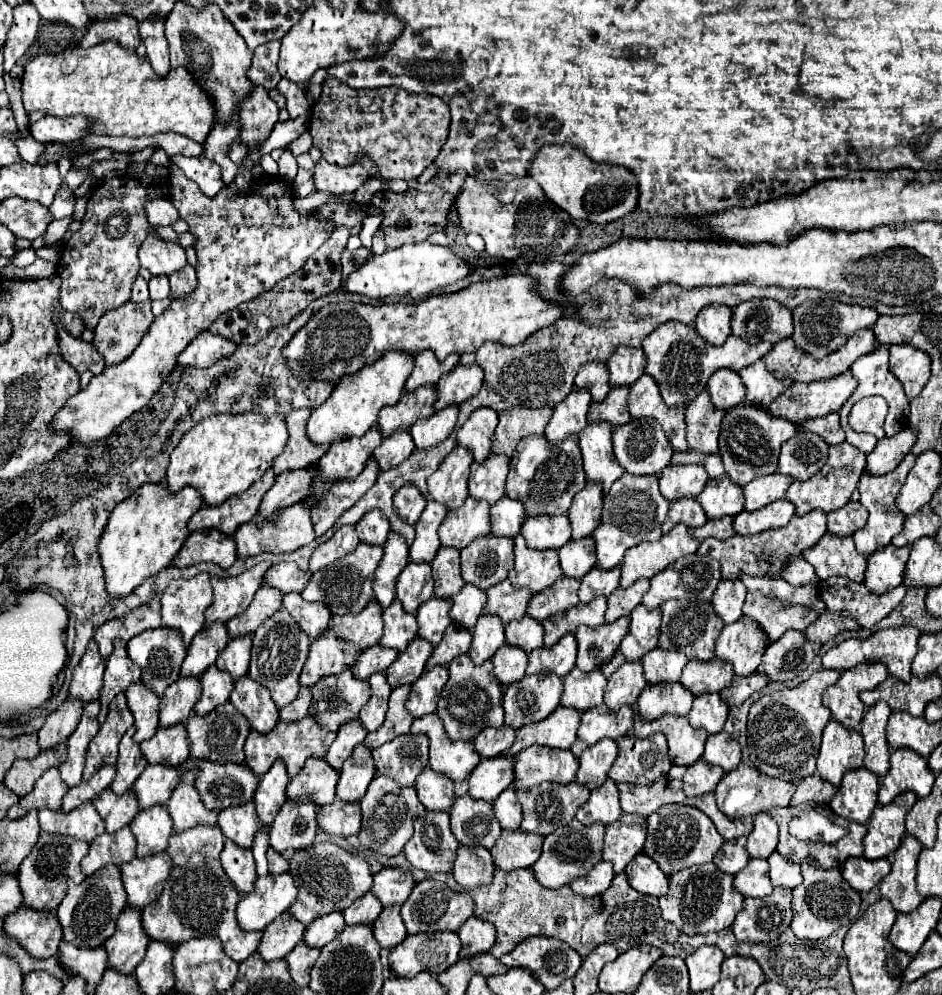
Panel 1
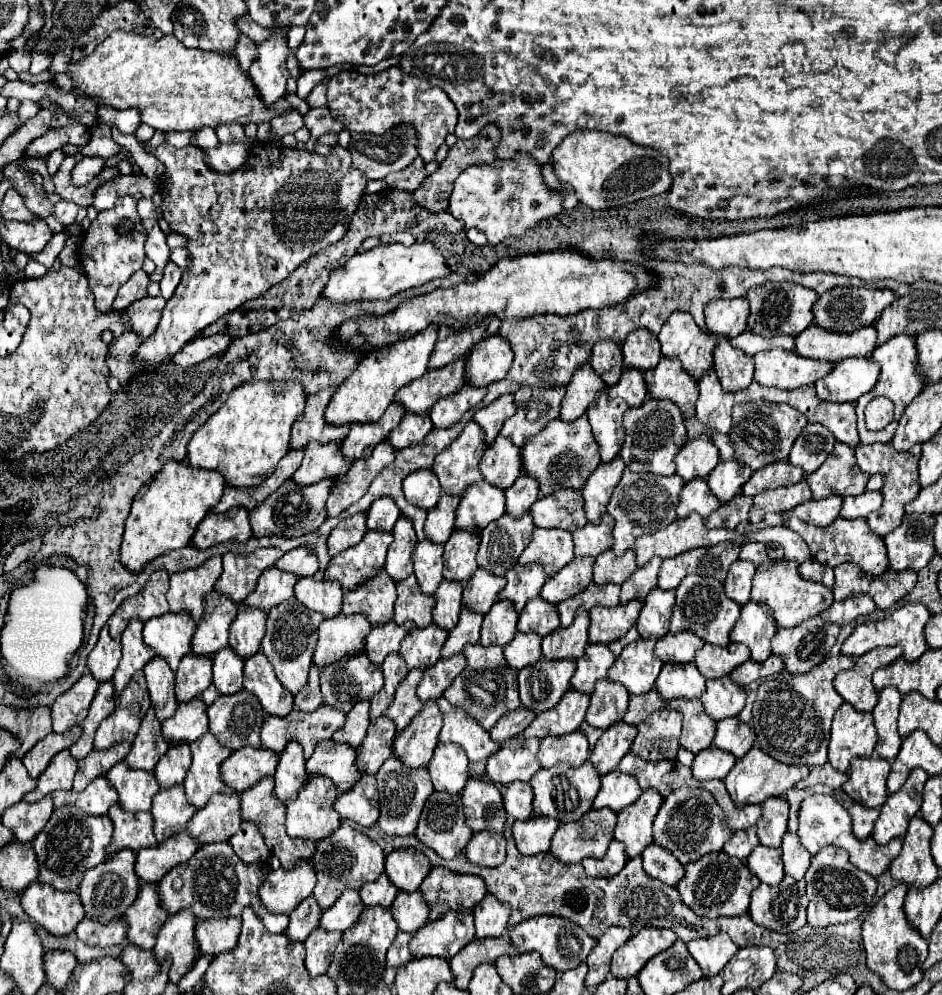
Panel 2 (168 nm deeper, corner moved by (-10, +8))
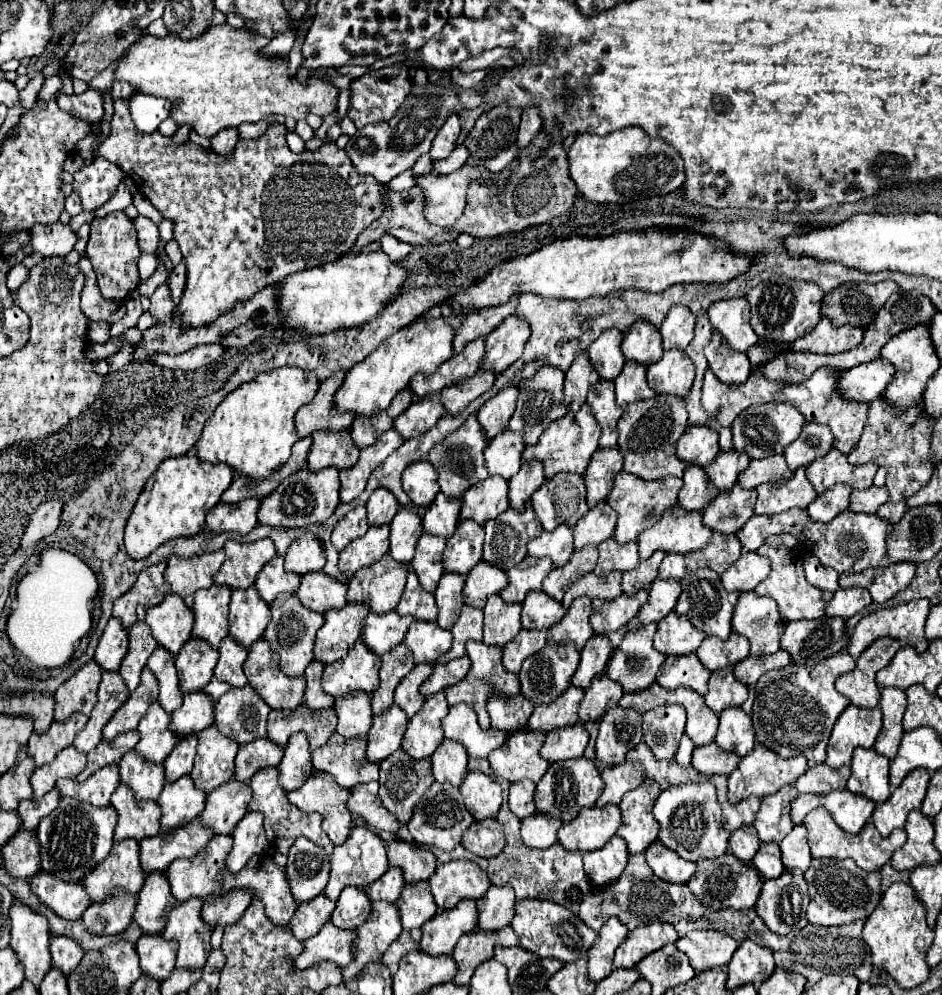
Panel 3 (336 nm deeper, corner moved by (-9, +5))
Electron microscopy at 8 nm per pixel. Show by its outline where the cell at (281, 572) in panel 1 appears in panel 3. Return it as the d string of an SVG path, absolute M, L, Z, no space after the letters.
M310 531L292 543L284 557L284 569L294 571L298 575L304 575L310 571L322 571L324 565L326 565L326 555L324 555L322 543Z

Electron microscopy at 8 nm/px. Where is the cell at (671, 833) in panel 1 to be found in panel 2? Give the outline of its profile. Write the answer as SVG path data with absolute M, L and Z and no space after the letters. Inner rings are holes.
M681 786L673 790L663 800L661 810L653 822L653 842L669 850L681 864L695 862L709 852L719 852L729 838L731 838L731 830L723 818L721 806L703 788ZM697 820L703 820L703 822L697 822Z

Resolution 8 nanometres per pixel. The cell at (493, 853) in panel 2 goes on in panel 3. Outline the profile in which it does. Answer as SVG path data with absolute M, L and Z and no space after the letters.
M496 819L474 821L462 835L462 845L478 857L496 857L504 849L504 829Z

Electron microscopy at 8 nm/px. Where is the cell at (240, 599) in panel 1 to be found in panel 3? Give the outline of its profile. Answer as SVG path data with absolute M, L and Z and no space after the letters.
M260 539L256 543L224 543L226 561L218 569L214 583L228 585L230 589L248 589L254 585L258 571L276 555L272 539Z

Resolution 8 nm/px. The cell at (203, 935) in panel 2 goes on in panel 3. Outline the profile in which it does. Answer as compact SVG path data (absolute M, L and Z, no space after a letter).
M236 891L236 893L226 893L224 897L208 897L202 907L202 919L210 925L232 925L232 921L240 919L246 907L252 903L252 893L248 891Z

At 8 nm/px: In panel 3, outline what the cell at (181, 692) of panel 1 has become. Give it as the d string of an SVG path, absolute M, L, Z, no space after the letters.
M188 639L176 655L176 669L180 677L182 693L202 691L214 675L218 651L204 639Z

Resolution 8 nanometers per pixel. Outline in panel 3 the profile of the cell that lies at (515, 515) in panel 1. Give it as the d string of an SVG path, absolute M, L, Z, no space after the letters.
M524 461L520 473L510 479L510 505L514 509L522 509L524 503L532 497L532 493L540 489L544 479L544 465L540 461Z

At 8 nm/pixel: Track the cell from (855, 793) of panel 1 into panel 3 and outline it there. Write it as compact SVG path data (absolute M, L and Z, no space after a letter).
M858 747L852 757L852 777L848 779L848 791L872 799L876 805L890 797L888 785L890 761L874 749Z

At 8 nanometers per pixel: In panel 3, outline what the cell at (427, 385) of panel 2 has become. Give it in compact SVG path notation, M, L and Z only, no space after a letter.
M478 337L476 341L468 343L460 355L454 355L448 361L444 361L432 375L414 377L410 381L412 393L416 397L424 397L428 393L436 395L444 387L472 377L480 369L480 361L484 357L484 341L486 341L486 337Z

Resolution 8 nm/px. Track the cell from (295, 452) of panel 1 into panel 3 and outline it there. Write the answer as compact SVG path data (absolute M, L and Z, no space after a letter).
M338 371L332 377L324 379L316 397L308 405L302 405L302 409L296 413L296 429L300 437L308 437L318 429L342 431L352 425L352 413L336 413L334 407L334 393L342 385L344 375L346 371Z

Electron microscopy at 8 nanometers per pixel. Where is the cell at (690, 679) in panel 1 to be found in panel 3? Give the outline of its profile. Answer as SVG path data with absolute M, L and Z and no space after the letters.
M732 633L732 637L728 637L728 641L720 641L716 637L706 637L696 651L702 665L710 671L734 667L744 657L748 657L748 653L750 653L750 641L736 633Z

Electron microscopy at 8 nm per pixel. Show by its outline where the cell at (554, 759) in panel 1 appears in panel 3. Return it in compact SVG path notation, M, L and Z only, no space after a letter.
M576 723L572 727L564 727L548 733L540 753L548 761L576 759L582 757L586 745L588 745L588 731L584 729L582 723Z

